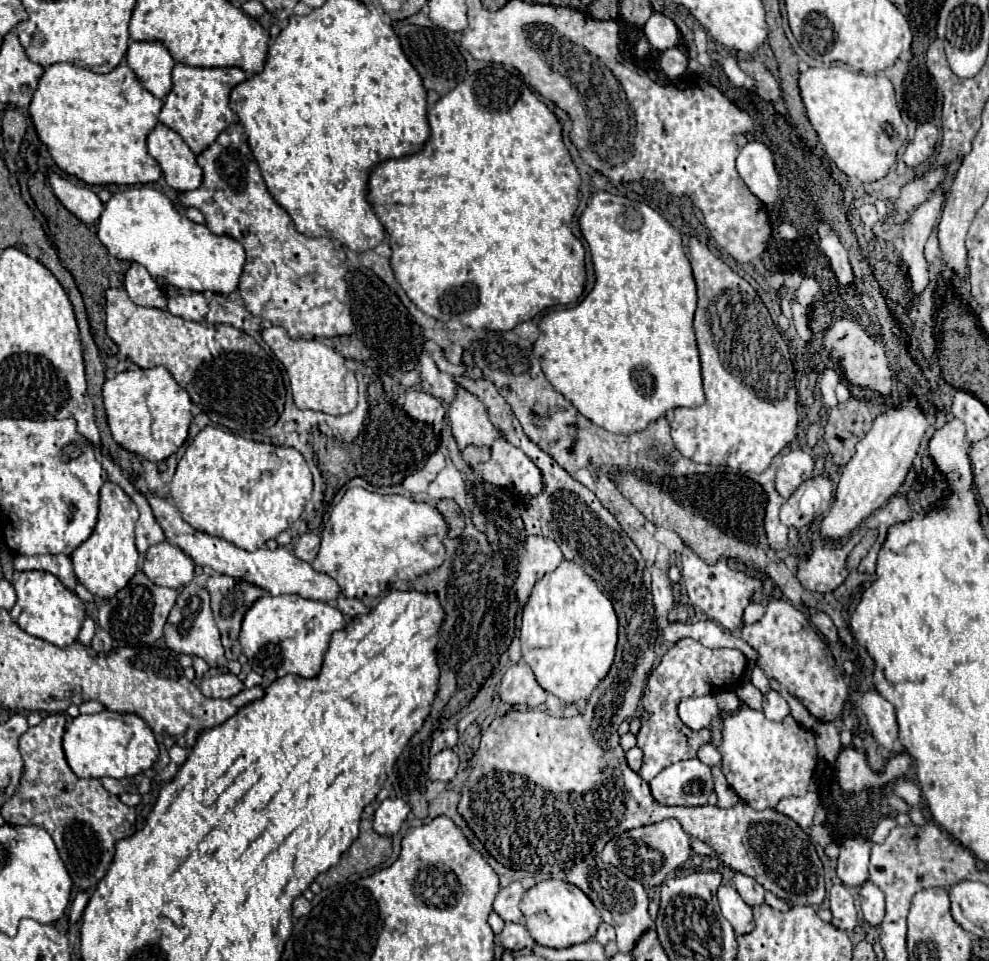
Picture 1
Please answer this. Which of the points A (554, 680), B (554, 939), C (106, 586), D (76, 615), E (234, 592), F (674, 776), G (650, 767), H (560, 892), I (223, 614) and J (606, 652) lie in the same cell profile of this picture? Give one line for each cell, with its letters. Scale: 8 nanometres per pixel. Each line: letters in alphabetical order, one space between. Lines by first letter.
A J
B H
C
D
E I
F
G

